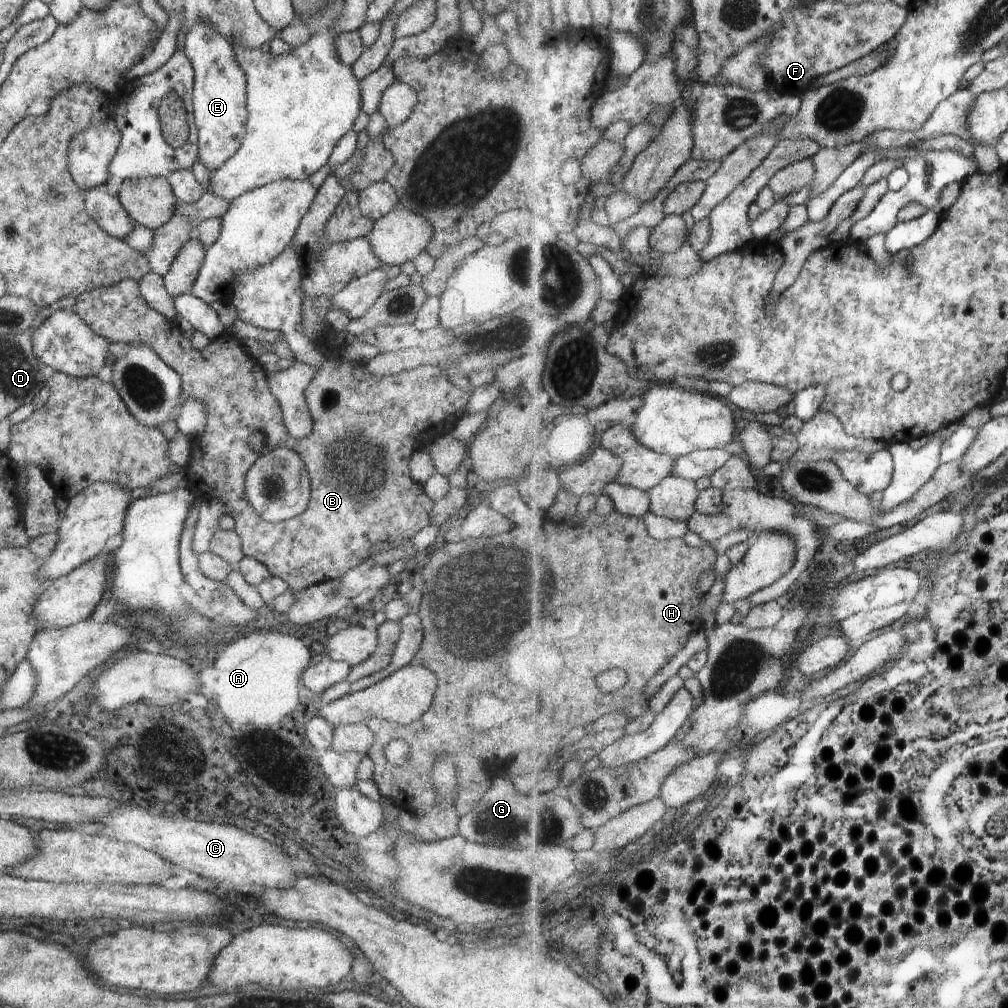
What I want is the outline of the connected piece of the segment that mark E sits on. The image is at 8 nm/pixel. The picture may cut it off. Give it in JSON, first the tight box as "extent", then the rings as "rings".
{"extent":[182,18,248,172],"rings":[[[202,18],[194,22],[192,30],[186,35],[182,51],[189,58],[194,72],[192,106],[200,162],[214,172],[240,150],[244,140],[248,122],[246,76],[238,66],[228,40],[220,36],[210,22],[202,22]]]}

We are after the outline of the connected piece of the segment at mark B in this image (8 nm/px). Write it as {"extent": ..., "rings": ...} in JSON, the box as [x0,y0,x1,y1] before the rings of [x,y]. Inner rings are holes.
{"extent":[67,279,468,594],"rings":[[[130,279],[80,294],[74,306],[67,308],[81,318],[94,334],[101,334],[110,343],[148,344],[180,376],[184,399],[194,398],[204,404],[206,428],[202,436],[192,441],[191,461],[186,468],[188,489],[206,502],[211,498],[220,498],[235,522],[234,531],[240,535],[243,554],[264,564],[270,575],[286,582],[294,594],[310,586],[342,578],[364,561],[372,560],[378,566],[389,566],[394,562],[410,560],[416,554],[412,548],[412,537],[425,526],[432,526],[430,514],[434,502],[424,492],[423,485],[409,474],[409,460],[430,441],[453,430],[454,424],[467,413],[468,399],[468,394],[454,386],[440,367],[434,365],[419,366],[408,372],[380,378],[366,374],[362,365],[344,362],[339,356],[342,349],[336,349],[324,338],[326,329],[322,322],[332,309],[331,297],[319,296],[315,299],[308,294],[303,296],[304,334],[325,357],[324,366],[315,368],[314,380],[305,390],[305,402],[313,427],[312,432],[301,439],[288,434],[282,420],[282,409],[270,392],[266,372],[259,367],[255,358],[243,357],[239,339],[233,334],[224,332],[202,350],[192,348],[191,339],[184,337],[177,322],[156,312],[140,294],[138,281]],[[256,432],[266,438],[266,444],[260,452],[254,452],[248,444],[250,436]],[[278,447],[289,448],[302,458],[310,479],[311,492],[308,506],[302,514],[290,520],[270,523],[258,516],[248,504],[246,475],[260,456]],[[378,542],[392,542],[392,548],[382,550],[380,554],[371,553],[372,546]]]}

